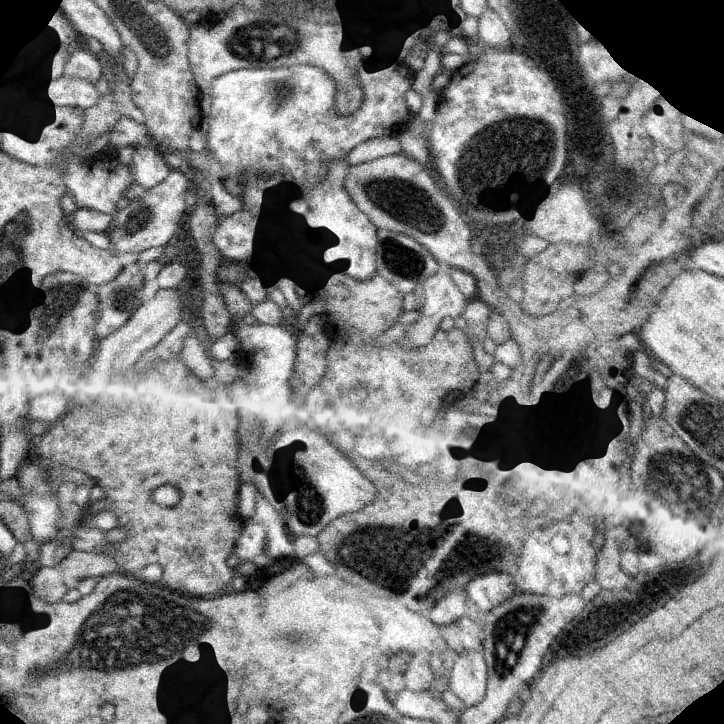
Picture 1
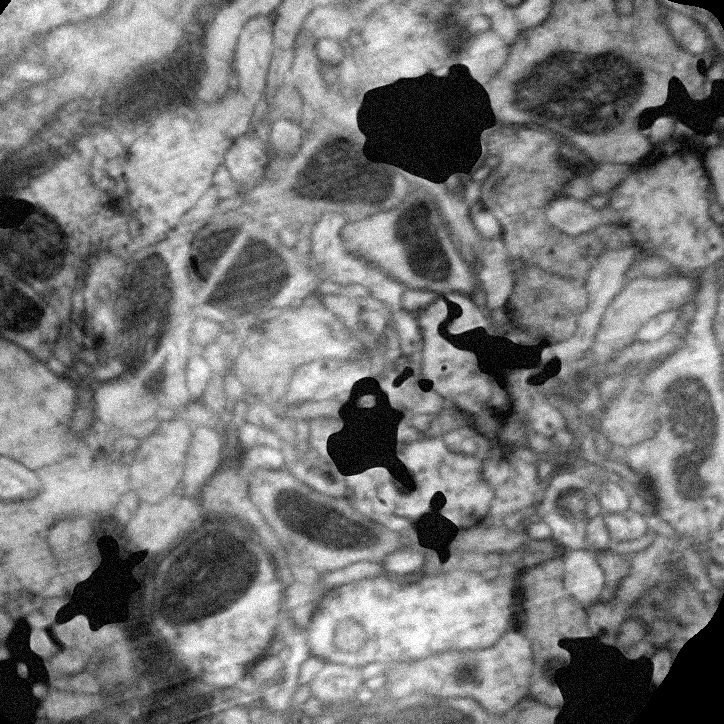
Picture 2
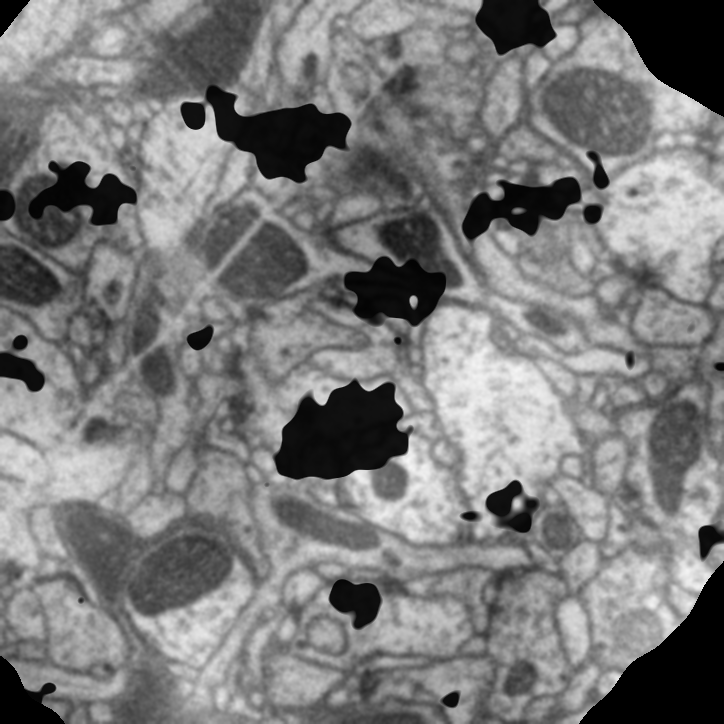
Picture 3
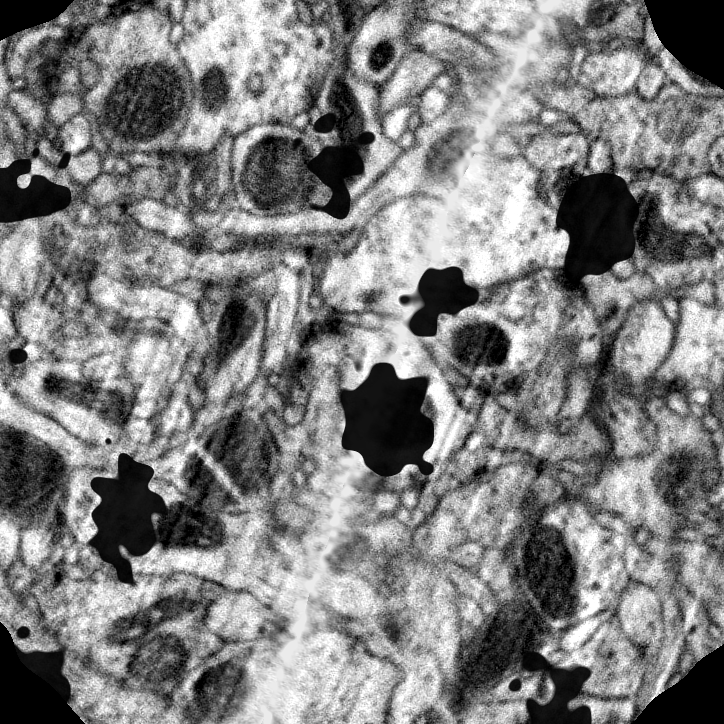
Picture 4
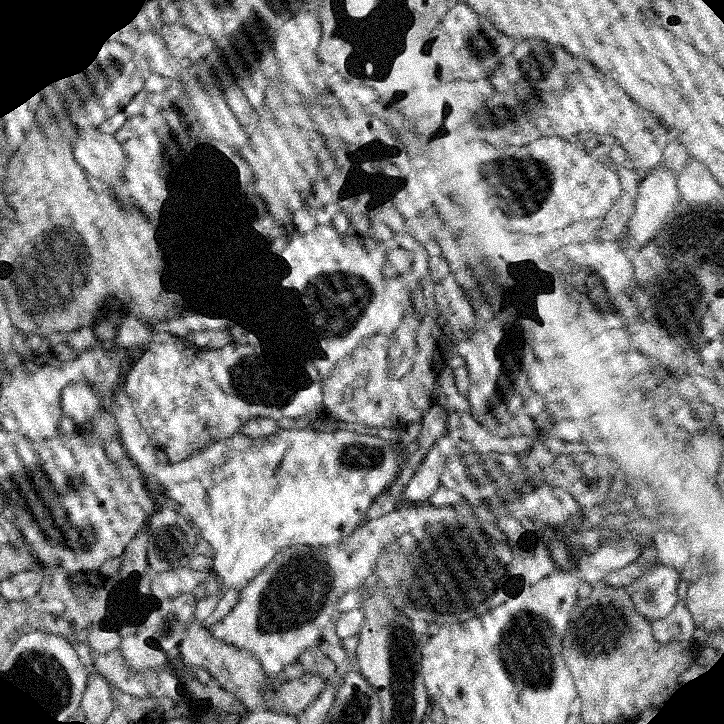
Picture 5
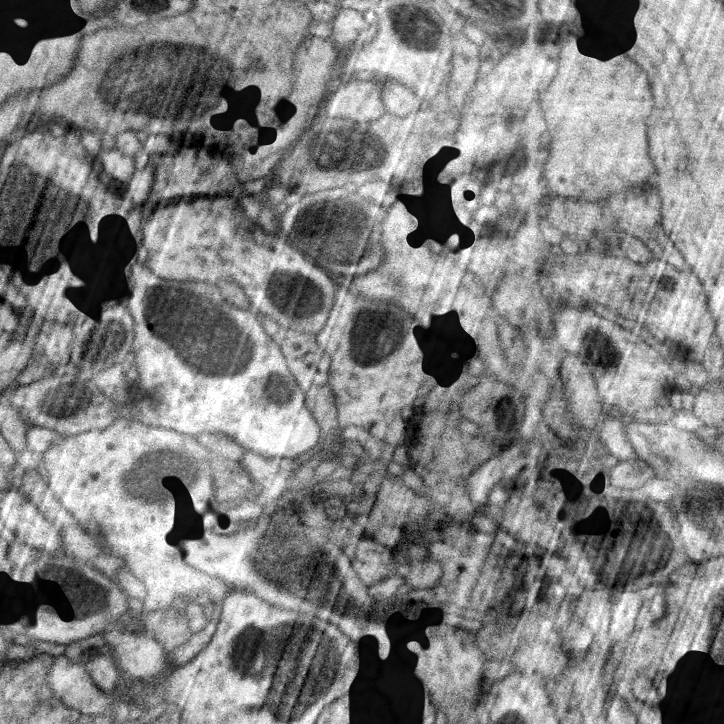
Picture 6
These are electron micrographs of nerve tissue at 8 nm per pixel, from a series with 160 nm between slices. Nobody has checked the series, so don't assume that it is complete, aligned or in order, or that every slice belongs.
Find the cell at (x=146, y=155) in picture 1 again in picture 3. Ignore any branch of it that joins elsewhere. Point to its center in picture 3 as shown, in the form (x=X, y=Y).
(x=572, y=616)

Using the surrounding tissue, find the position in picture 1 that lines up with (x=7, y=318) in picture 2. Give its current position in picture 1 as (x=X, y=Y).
(x=705, y=413)

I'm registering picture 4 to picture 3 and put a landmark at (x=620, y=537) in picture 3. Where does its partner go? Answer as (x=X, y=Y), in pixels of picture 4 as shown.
(x=580, y=123)

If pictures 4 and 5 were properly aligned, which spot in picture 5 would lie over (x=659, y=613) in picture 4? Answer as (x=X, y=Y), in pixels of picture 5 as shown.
(x=63, y=127)

